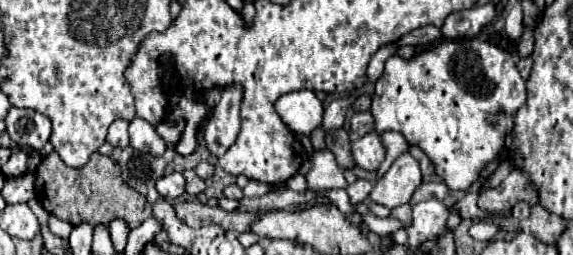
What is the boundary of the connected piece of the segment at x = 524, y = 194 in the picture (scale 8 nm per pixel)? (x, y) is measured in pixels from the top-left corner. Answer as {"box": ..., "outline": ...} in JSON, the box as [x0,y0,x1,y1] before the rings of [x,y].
{"box":[479,169,539,213],"outline":[[[513,169],[509,177],[495,189],[487,189],[479,195],[479,209],[499,213],[503,209],[511,209],[517,201],[529,201],[531,205],[539,203],[537,189],[531,185],[531,179],[525,171]]]}

